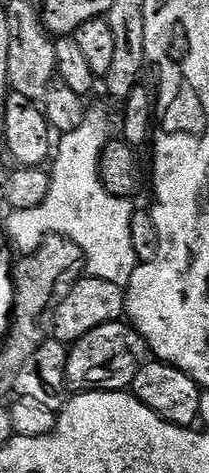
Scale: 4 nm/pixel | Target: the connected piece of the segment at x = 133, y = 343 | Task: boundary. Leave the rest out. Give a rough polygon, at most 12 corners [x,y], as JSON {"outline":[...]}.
{"outline":[[126,322],[85,333],[67,352],[72,392],[127,391],[148,362]]}

